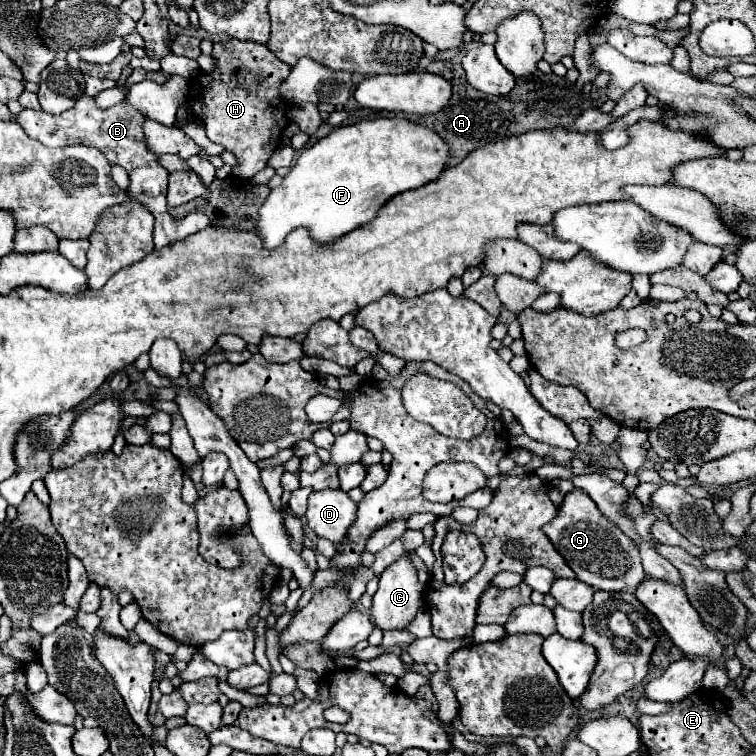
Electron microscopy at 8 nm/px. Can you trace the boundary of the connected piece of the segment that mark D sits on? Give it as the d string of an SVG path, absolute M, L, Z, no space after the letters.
M342 489L314 491L308 497L306 519L318 537L340 545L346 537L350 521L356 519L356 509L356 503Z

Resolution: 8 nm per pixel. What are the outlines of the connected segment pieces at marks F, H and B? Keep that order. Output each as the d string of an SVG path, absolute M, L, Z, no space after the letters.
M404 117L372 119L372 121L360 121L354 125L338 127L328 137L304 149L296 165L284 177L284 183L270 191L268 199L260 207L260 219L256 223L256 231L264 239L266 247L276 247L278 243L284 241L284 237L290 231L298 227L308 227L312 239L320 243L334 241L358 229L360 225L372 221L378 209L390 197L410 189L418 189L438 179L446 167L448 157L450 157L450 149L446 141L434 129L428 129L426 125L420 125L420 123L412 123Z
M218 41L214 43L212 51L214 69L210 73L198 73L188 83L188 105L196 117L202 119L206 137L212 143L224 145L228 151L232 151L238 159L238 165L232 169L234 175L240 175L242 179L254 177L258 171L262 171L274 153L276 147L280 147L280 137L284 127L288 125L288 103L280 95L280 85L290 75L290 67L276 59L276 55L262 43L254 41Z
M82 95L82 99L70 109L60 115L52 115L46 111L30 111L24 109L16 121L22 125L28 137L40 141L46 147L66 147L66 145L88 145L96 147L106 155L106 159L112 165L120 165L126 169L130 177L130 189L128 195L132 201L138 201L144 205L156 219L156 231L154 231L154 245L156 249L162 249L170 245L170 241L180 241L192 233L198 233L210 225L210 219L196 211L189 213L181 219L174 219L168 213L168 203L166 203L166 185L168 185L168 171L158 163L158 155L148 149L144 143L144 133L142 125L146 121L146 115L128 103L118 103L108 109L100 109L94 103L94 97Z

